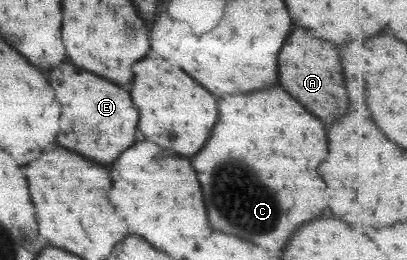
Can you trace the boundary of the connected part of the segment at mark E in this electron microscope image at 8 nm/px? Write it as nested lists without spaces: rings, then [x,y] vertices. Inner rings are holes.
[[[61,64],[57,70],[49,72],[49,84],[51,88],[55,86],[55,100],[61,104],[61,130],[57,134],[59,146],[97,164],[111,164],[135,142],[139,116],[125,90],[69,64]],[[91,132],[95,132],[95,142],[93,136],[89,136]]]

